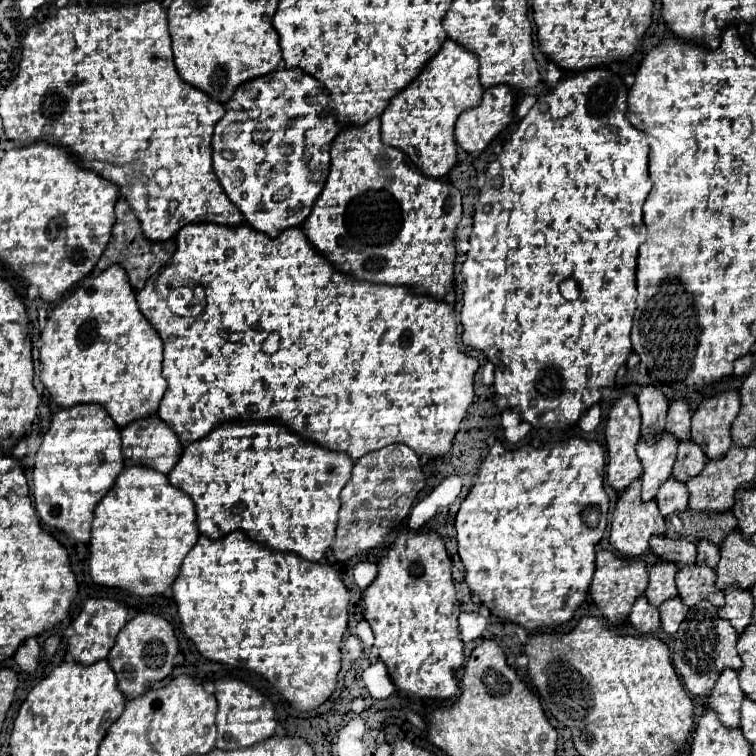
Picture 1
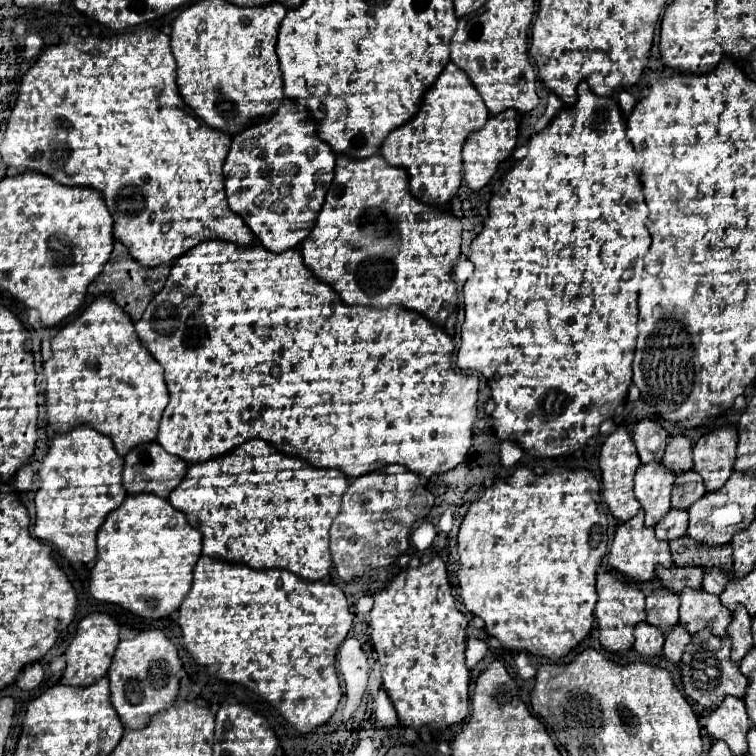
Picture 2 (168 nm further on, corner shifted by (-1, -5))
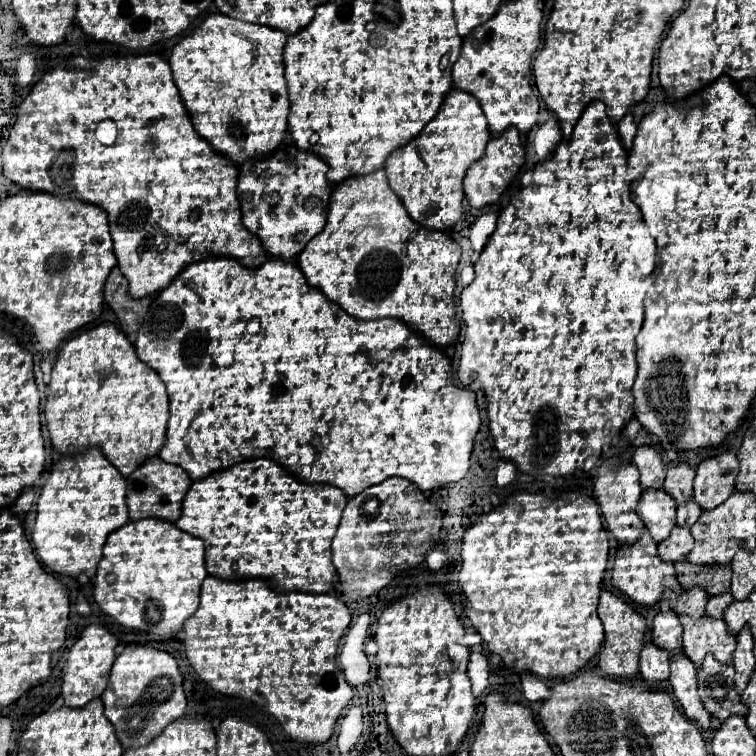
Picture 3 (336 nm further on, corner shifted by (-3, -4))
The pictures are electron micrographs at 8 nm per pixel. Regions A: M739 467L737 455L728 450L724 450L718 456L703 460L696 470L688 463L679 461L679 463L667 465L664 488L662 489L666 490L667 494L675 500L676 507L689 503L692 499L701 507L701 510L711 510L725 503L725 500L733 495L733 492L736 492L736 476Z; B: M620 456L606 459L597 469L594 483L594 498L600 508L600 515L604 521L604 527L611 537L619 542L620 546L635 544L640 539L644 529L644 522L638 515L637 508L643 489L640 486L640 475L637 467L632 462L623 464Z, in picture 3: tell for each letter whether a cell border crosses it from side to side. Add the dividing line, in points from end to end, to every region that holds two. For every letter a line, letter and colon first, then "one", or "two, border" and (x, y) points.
A: two, border (696, 470), (693, 479), (692, 498)
B: one

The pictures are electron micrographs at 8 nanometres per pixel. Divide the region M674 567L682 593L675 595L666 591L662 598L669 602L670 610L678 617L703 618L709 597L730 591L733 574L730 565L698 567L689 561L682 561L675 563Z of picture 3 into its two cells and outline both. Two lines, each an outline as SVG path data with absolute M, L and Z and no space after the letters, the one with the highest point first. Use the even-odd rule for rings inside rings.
M682 561L674 565L677 581L682 591L701 588L708 597L718 596L730 591L733 571L730 565L698 567L689 561Z
M692 588L692 590L682 591L675 595L672 591L666 591L662 598L669 602L672 612L681 617L681 615L691 616L691 618L703 618L706 615L706 605L709 600L707 592L701 588Z

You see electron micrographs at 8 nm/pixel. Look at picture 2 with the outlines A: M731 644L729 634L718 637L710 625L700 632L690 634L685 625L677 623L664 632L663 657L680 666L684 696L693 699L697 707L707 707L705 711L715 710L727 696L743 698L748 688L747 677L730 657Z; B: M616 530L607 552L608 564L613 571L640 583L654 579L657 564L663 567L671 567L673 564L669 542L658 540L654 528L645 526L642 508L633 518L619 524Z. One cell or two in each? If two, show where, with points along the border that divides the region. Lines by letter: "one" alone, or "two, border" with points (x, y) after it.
A: two, border (690, 634), (688, 642), (681, 653), (679, 664)
B: one

